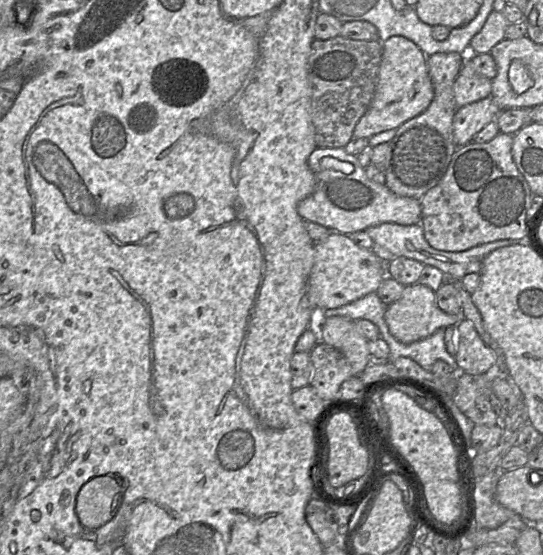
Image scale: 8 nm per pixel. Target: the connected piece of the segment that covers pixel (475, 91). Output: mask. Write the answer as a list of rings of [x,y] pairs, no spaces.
[[[469,65],[462,67],[453,84],[456,107],[491,97],[492,80],[476,73]]]

